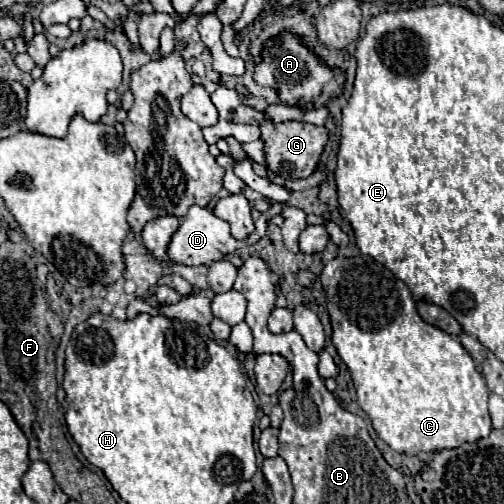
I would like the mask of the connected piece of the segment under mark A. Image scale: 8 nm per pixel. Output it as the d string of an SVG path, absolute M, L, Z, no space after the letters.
M282 34L280 38L272 38L262 52L262 62L256 66L254 80L262 86L276 88L280 98L288 104L304 104L304 108L320 108L330 98L342 94L344 74L340 70L326 68L314 54L308 52L300 44L300 38L292 34Z

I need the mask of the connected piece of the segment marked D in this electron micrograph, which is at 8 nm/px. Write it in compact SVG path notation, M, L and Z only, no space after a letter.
M275 203L271 205L268 212L262 213L262 216L254 222L255 231L242 241L236 241L230 234L230 228L224 220L214 216L210 208L200 208L192 206L192 210L186 214L186 220L180 224L180 228L174 232L170 244L168 244L168 258L176 264L186 264L186 266L210 266L216 260L226 258L234 250L252 245L266 235L268 225L266 222L275 215L279 215L282 210L282 204Z

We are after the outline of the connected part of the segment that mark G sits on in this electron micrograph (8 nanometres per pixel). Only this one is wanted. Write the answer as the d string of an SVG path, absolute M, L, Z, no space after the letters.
M264 120L260 124L260 140L264 142L264 154L268 168L282 178L308 178L320 160L320 154L328 142L328 130L306 122L274 122Z

